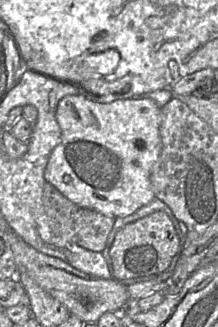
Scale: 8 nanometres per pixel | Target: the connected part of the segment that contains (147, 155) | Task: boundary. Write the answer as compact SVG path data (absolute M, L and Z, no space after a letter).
M83 94L68 95L58 103L56 120L61 128L61 142L50 155L45 179L65 197L82 208L113 218L129 216L155 198L150 173L162 150L162 113L154 100L135 97L99 103Z

